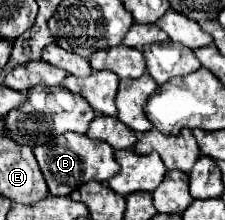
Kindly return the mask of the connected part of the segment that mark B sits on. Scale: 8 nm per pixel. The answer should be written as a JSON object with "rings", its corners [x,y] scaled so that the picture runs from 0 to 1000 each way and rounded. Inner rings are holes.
{"rings":[[[289,600],[209,655],[164,655],[147,691],[200,800],[227,891],[307,891],[333,855],[351,855],[378,827],[404,827],[404,818],[476,827],[529,782],[529,745],[502,718],[502,673],[476,645],[404,636],[378,609]]]}

